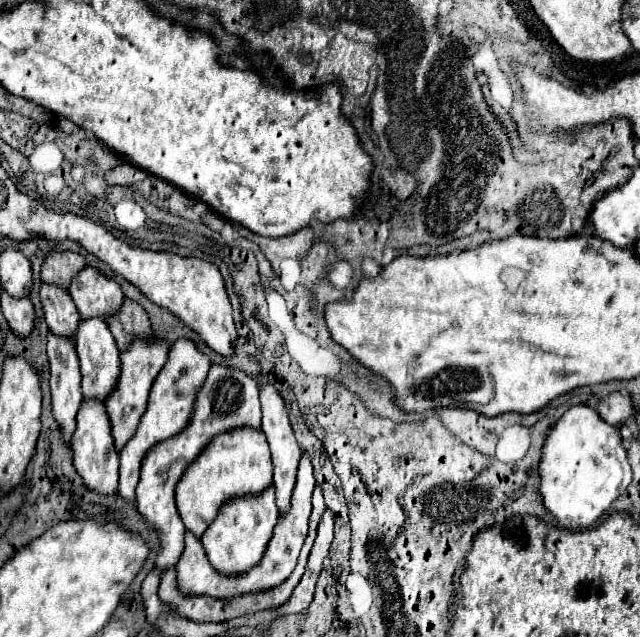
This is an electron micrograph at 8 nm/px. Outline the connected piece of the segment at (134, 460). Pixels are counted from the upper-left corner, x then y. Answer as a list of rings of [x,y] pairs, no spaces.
[[[177,340],[171,350],[169,350],[169,358],[165,362],[165,366],[161,368],[161,372],[157,374],[157,380],[153,382],[149,400],[147,400],[147,408],[139,420],[137,432],[133,434],[133,438],[121,448],[119,452],[119,494],[125,500],[135,502],[135,486],[139,482],[139,466],[143,456],[147,454],[147,450],[151,446],[155,446],[161,440],[167,440],[175,434],[179,434],[189,420],[189,414],[193,410],[193,396],[197,392],[197,388],[205,382],[207,372],[209,372],[209,358],[205,354],[201,354],[195,344],[191,340]]]

